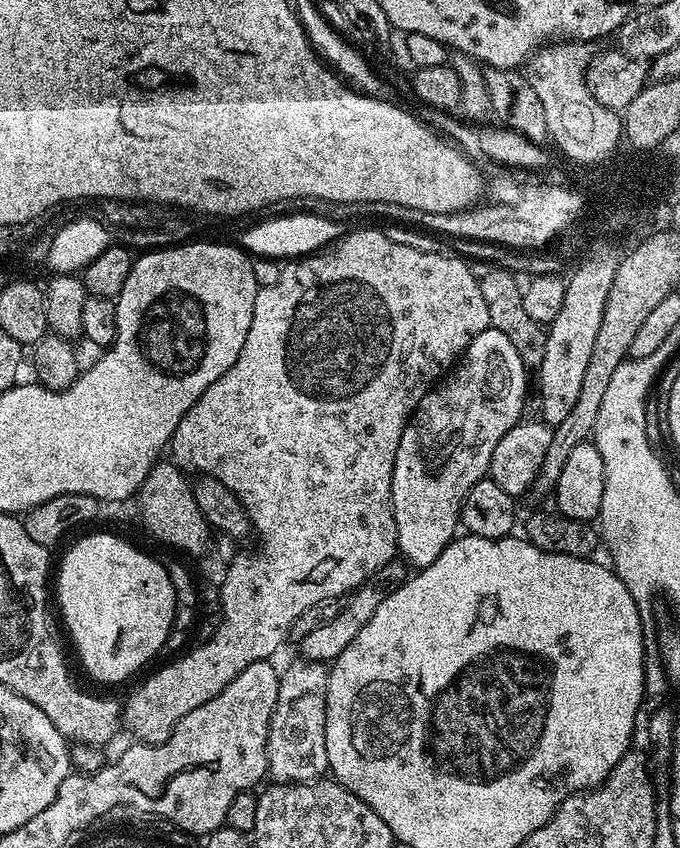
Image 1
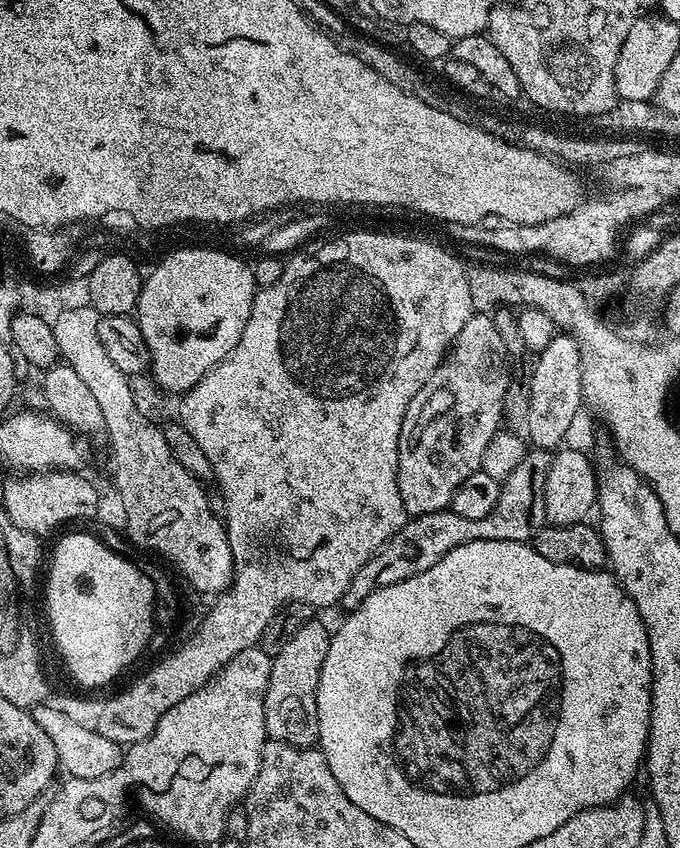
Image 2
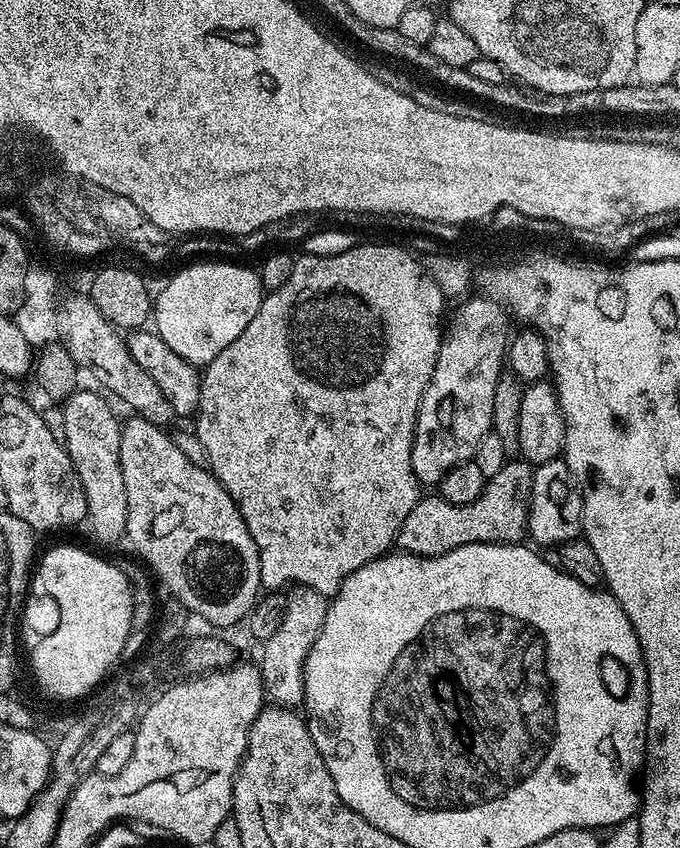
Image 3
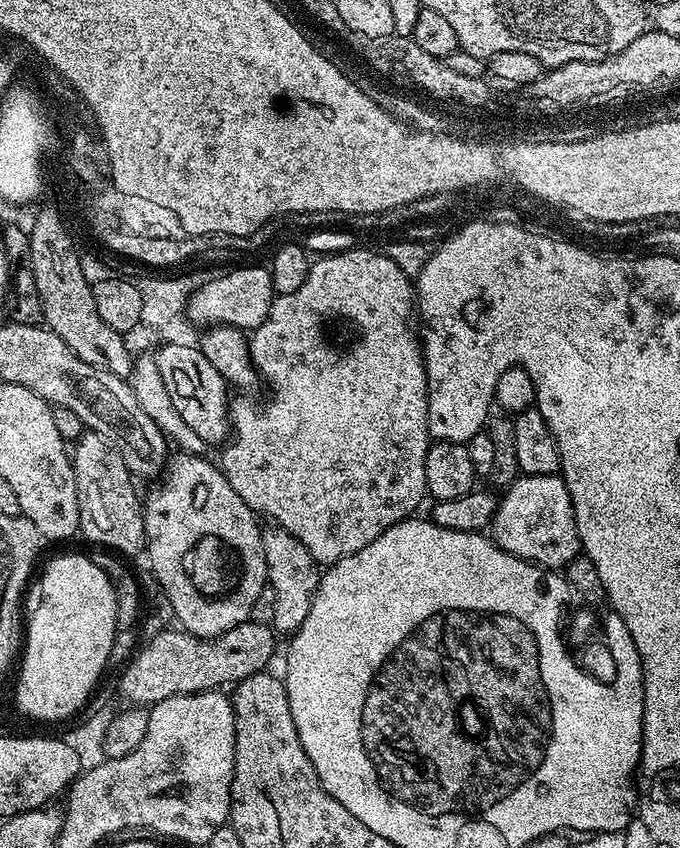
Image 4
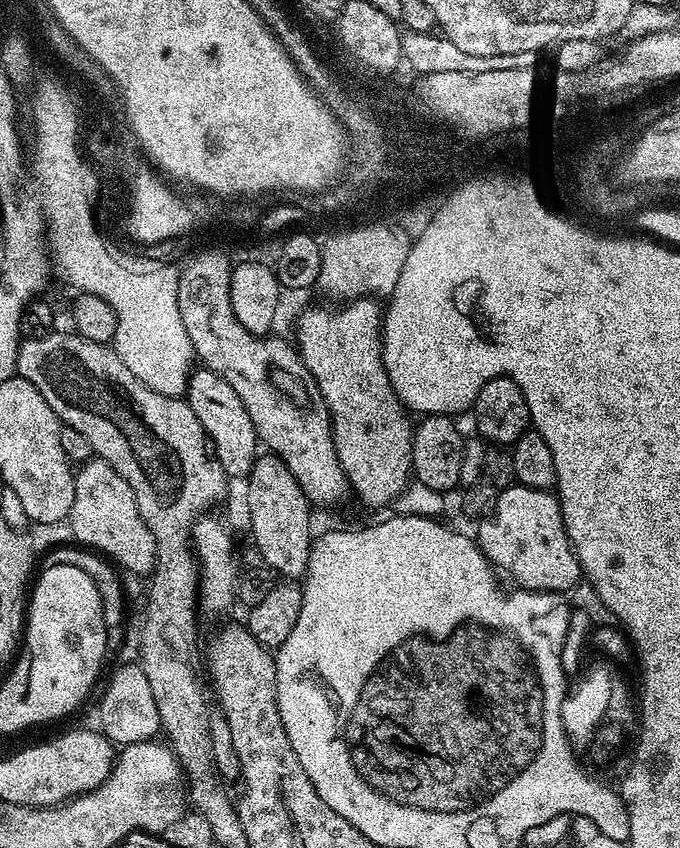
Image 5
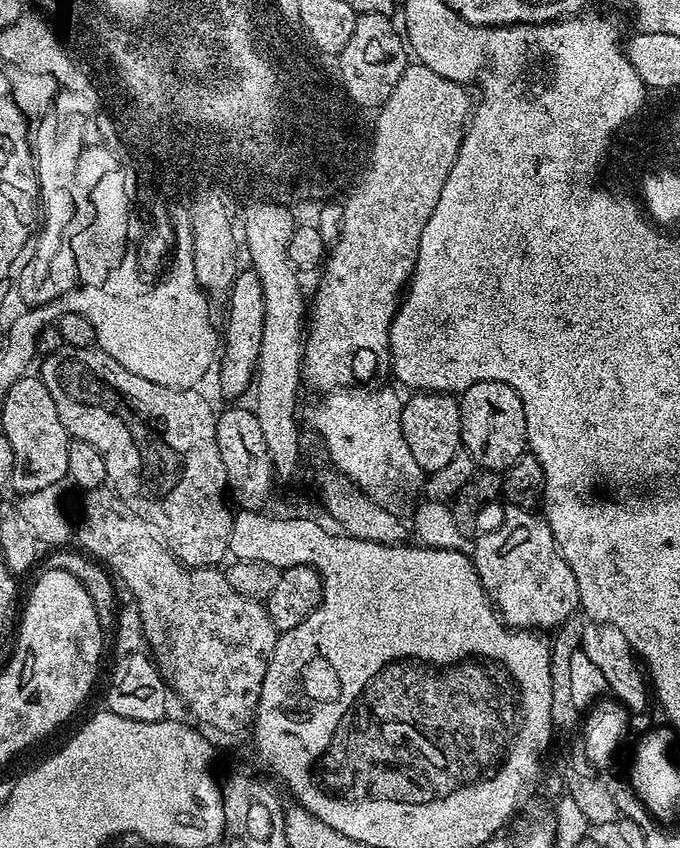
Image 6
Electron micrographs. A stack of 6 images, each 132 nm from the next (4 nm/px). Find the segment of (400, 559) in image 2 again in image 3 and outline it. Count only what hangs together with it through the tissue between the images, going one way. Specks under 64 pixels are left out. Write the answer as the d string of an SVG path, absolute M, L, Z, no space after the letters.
M523 458L509 459L508 464L498 470L498 474L487 477L482 494L474 498L474 502L455 504L446 502L440 495L421 495L416 501L414 510L406 514L406 522L402 522L400 533L396 536L395 547L412 556L441 556L450 550L458 550L458 546L471 544L519 544L528 536L528 515L532 501L532 474L534 468Z

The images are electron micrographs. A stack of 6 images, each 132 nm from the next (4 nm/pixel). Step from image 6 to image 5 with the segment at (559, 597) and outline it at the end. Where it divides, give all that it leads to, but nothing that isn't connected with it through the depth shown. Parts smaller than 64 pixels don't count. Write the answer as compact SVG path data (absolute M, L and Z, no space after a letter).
M512 483L509 488L503 488L491 505L490 513L479 521L480 529L474 532L474 539L484 551L484 557L493 569L501 573L509 572L517 580L521 589L530 592L567 593L575 584L581 583L582 573L576 552L564 529L564 519L560 509L560 497L555 491L543 492L537 488L527 488L524 484Z

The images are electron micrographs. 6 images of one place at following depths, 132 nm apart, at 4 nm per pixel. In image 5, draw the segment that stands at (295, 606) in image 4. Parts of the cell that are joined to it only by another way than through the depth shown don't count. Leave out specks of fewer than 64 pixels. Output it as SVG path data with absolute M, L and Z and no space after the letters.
M273 454L265 455L257 455L256 461L252 464L252 471L246 477L246 483L248 483L248 520L252 523L252 540L256 543L261 558L269 564L265 565L277 577L300 578L307 573L308 559L314 539L311 512L313 509L310 507L310 501L304 489L300 487L294 474L290 474L290 470L280 461L280 458Z

